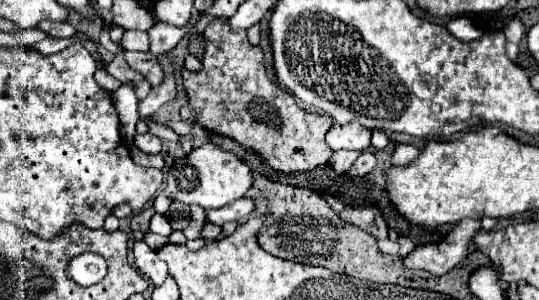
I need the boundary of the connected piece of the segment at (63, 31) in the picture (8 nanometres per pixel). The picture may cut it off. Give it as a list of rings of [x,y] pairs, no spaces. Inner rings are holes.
[[[40,21],[38,27],[42,31],[46,31],[50,37],[62,39],[62,37],[72,37],[76,33],[76,29],[70,23],[52,23],[52,21]]]

